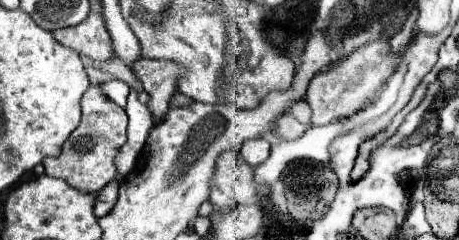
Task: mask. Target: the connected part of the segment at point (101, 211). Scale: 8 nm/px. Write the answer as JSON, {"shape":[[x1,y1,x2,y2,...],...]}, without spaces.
{"shape":[[110,182,108,186,104,186,100,190,100,194,96,196,96,204,94,204,94,214,96,216,106,216,112,208,114,202,118,200,118,182]]}

